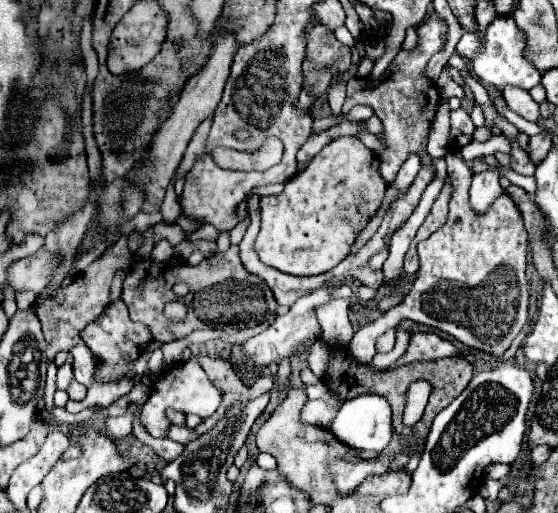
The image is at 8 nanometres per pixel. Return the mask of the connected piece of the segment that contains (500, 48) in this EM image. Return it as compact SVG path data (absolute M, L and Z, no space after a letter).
M506 16L506 18L496 18L486 28L484 38L478 36L478 30L466 32L456 46L456 52L472 62L472 70L482 80L484 86L496 88L498 96L502 96L502 90L506 86L518 86L522 90L530 90L542 80L542 72L536 66L532 66L532 62L524 56L524 48L526 48L526 34L516 26L512 16Z

